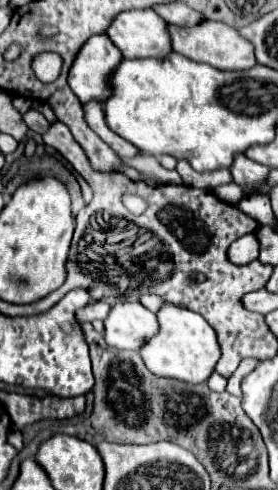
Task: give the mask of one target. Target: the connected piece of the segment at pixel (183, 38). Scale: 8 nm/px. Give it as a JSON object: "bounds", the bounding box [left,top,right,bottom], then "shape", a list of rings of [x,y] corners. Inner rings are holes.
{"bounds":[169,21,257,71],"shape":[[[205,21],[205,25],[197,25],[197,29],[179,29],[179,27],[171,25],[169,33],[171,33],[173,51],[181,53],[181,55],[185,55],[193,61],[209,63],[209,65],[213,65],[215,69],[221,69],[221,71],[243,71],[243,69],[257,65],[253,45],[245,37],[241,37],[237,33],[237,29],[233,29],[225,23]]]}

